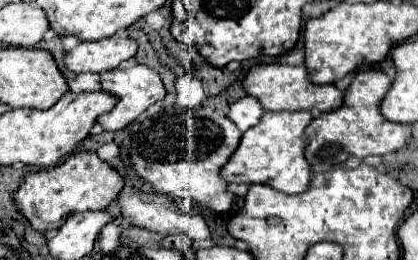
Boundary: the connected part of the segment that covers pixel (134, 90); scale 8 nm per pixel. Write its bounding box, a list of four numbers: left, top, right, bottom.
[97,64,165,130]

